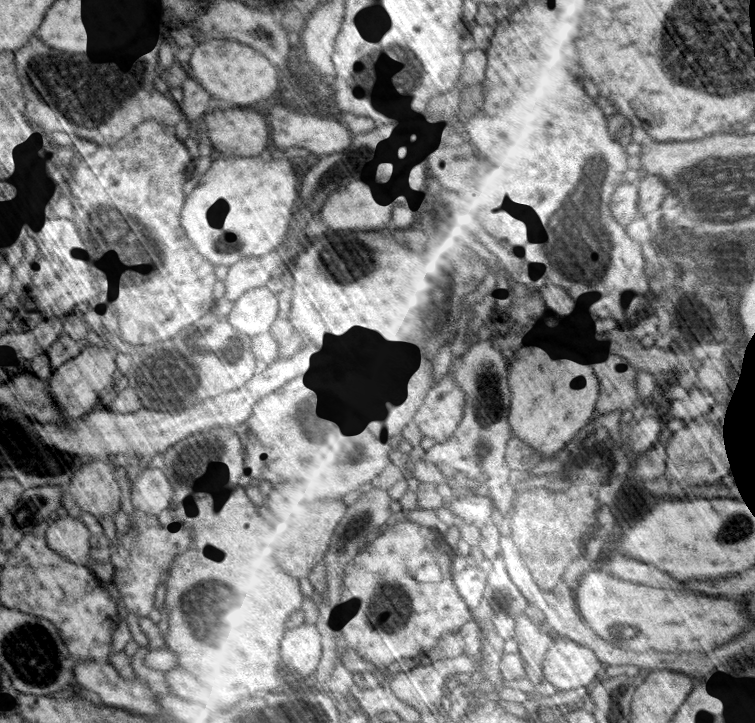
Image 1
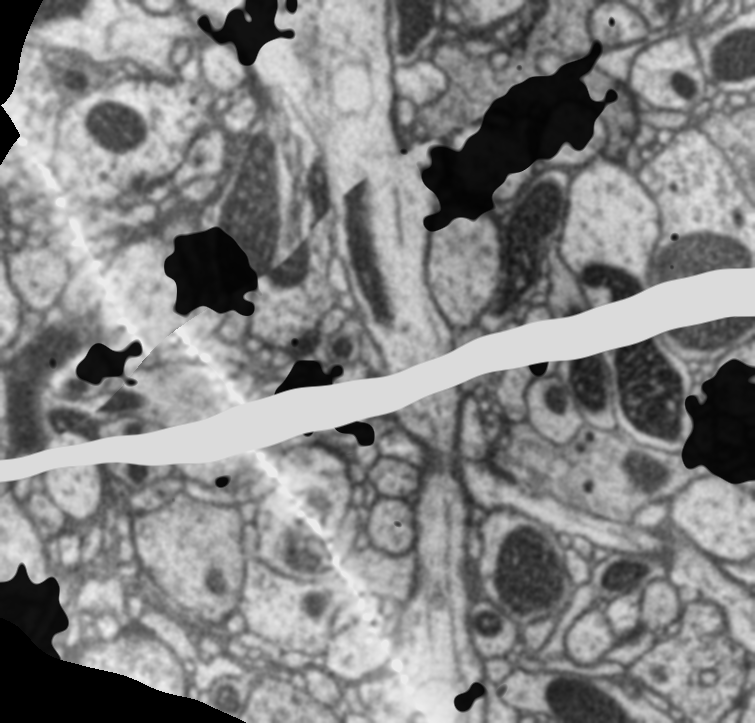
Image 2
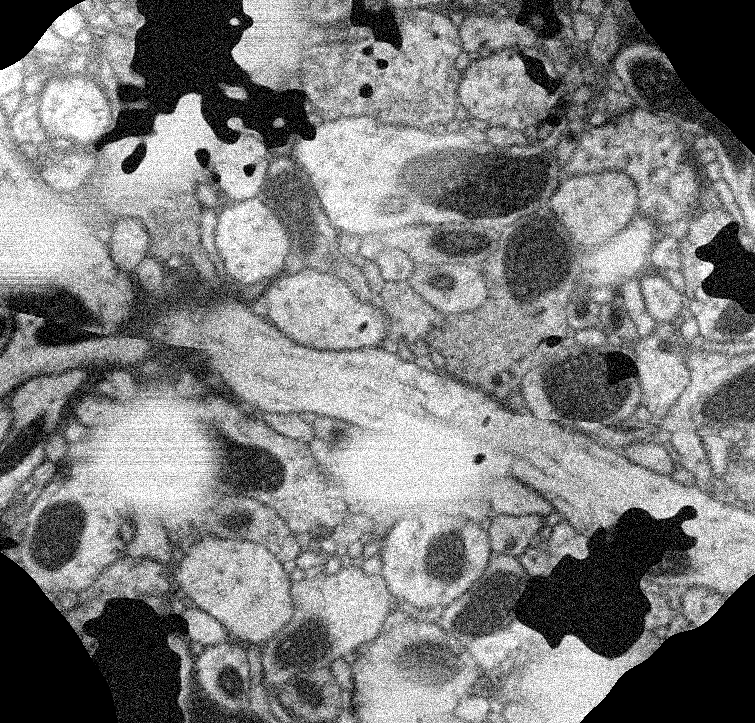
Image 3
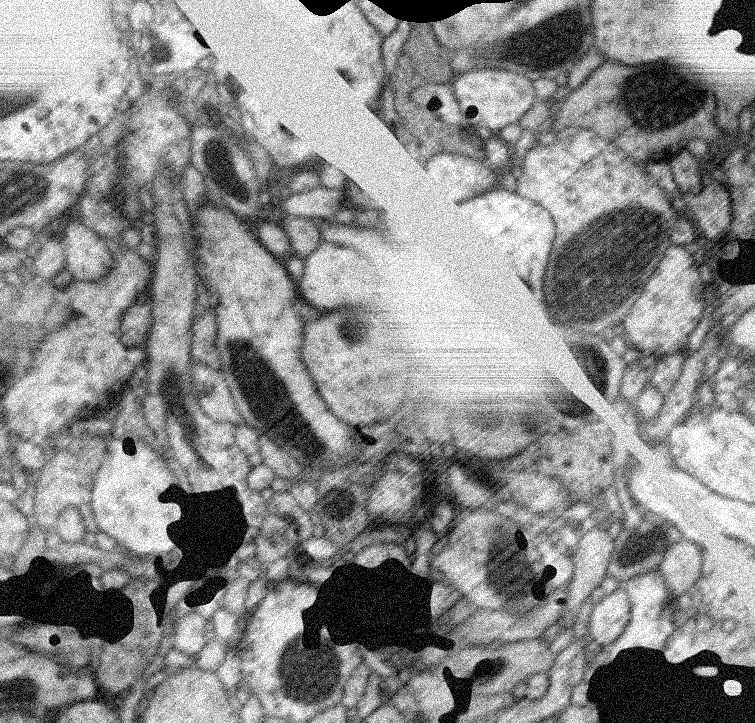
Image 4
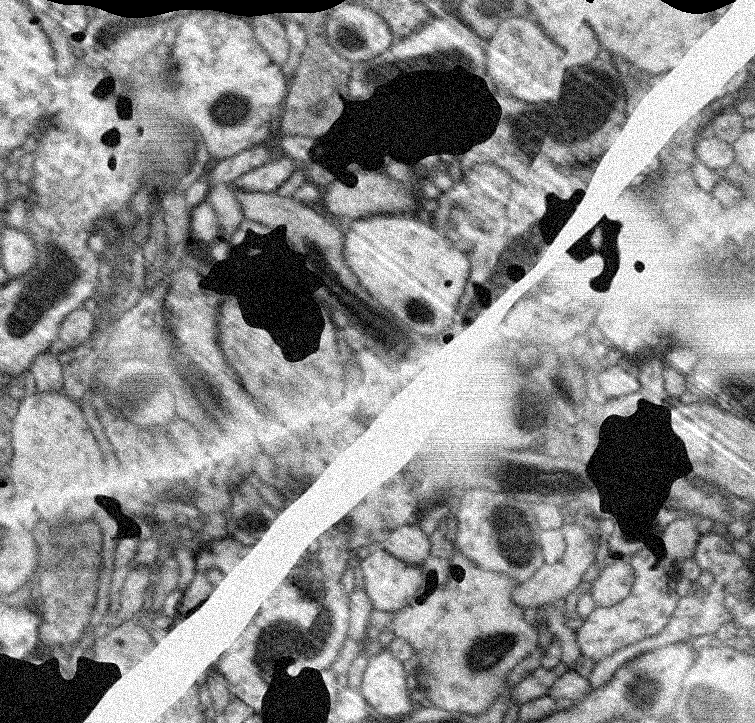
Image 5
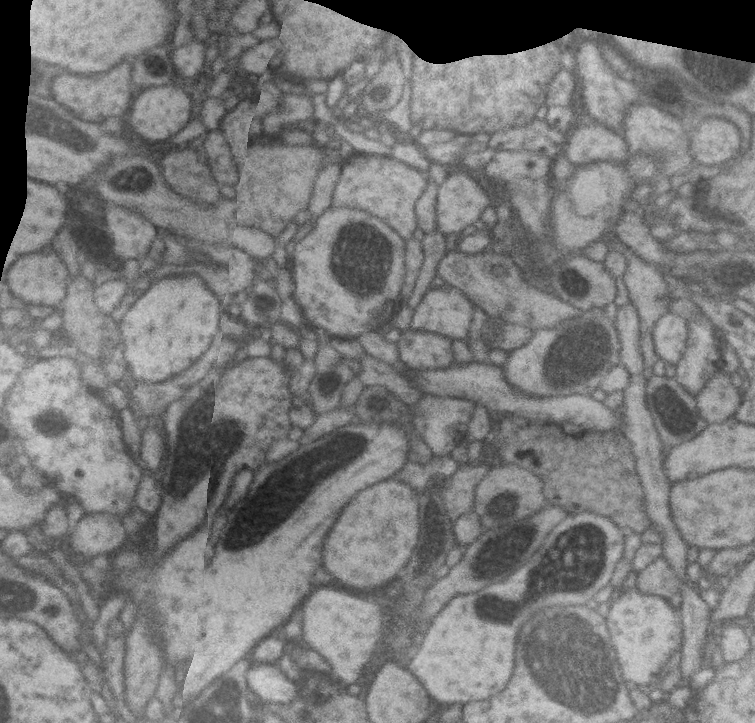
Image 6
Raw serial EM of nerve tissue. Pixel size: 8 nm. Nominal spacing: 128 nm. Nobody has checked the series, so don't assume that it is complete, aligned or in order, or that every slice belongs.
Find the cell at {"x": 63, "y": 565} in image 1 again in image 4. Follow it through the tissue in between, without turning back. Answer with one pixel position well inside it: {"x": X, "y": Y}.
{"x": 649, "y": 625}

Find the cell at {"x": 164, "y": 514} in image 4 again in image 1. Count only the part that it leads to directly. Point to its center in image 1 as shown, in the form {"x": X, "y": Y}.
{"x": 553, "y": 390}

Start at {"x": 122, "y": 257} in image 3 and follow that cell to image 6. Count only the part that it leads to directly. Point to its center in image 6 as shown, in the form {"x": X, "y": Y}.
{"x": 268, "y": 681}

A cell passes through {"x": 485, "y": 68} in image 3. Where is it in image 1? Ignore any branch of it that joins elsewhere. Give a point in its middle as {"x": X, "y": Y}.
{"x": 60, "y": 277}

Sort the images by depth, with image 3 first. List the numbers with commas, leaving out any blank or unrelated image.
3, 2, 6, 4, 5, 1

